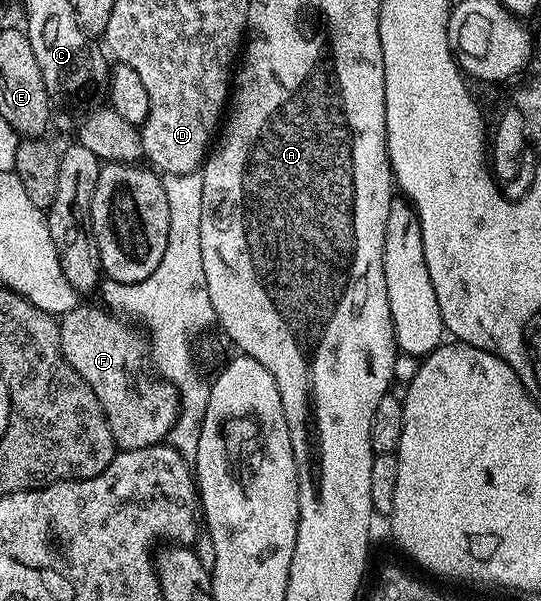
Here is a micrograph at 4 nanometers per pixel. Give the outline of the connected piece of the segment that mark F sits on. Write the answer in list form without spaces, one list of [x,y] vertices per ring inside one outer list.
[[[78,304],[70,312],[59,315],[60,351],[74,372],[94,388],[94,396],[102,404],[102,412],[120,450],[159,446],[180,414],[178,392],[154,373],[145,331],[96,306]]]

